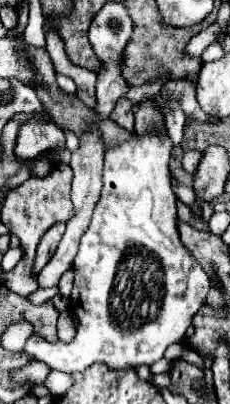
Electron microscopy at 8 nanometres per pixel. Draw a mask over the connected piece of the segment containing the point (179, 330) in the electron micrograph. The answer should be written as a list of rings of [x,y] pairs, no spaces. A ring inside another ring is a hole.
[[[151,124],[147,132],[135,132],[123,144],[105,150],[101,198],[95,206],[87,232],[81,236],[79,252],[73,260],[75,284],[71,292],[71,312],[75,316],[75,338],[71,342],[47,342],[33,334],[23,346],[27,356],[45,362],[51,370],[67,374],[83,372],[95,362],[103,362],[109,368],[119,370],[141,364],[151,366],[163,358],[163,352],[169,344],[183,340],[211,286],[207,274],[179,240],[175,210],[177,198],[171,190],[169,172],[171,148],[173,144],[167,128]]]

